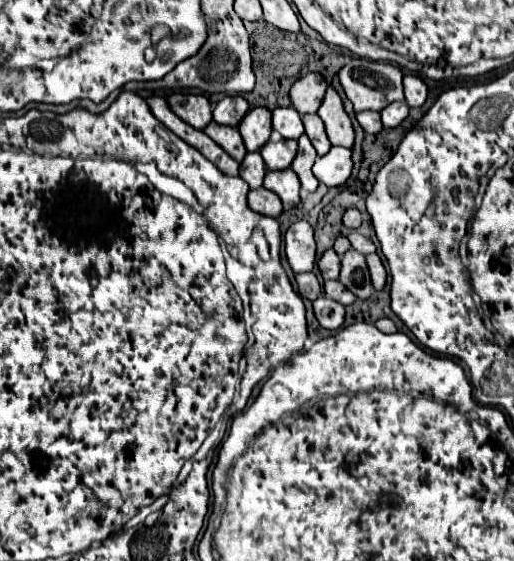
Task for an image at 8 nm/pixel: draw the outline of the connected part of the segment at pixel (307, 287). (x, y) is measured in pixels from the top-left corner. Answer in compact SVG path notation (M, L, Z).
M299 273L295 275L295 281L297 281L297 289L301 297L307 297L309 301L315 301L319 297L321 287L319 287L315 273Z

